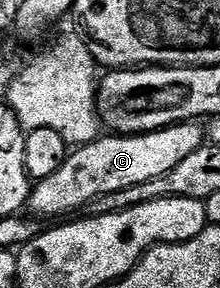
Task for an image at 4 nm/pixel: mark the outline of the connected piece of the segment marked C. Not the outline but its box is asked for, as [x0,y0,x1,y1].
[28,121,204,219]

